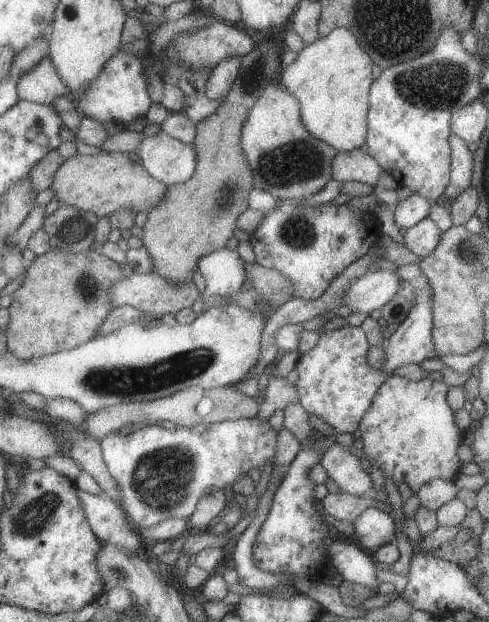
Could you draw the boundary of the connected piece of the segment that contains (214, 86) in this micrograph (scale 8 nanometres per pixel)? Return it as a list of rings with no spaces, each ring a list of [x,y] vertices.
[[[230,56],[218,62],[206,80],[204,94],[208,100],[222,100],[230,90],[240,68],[240,56]]]

